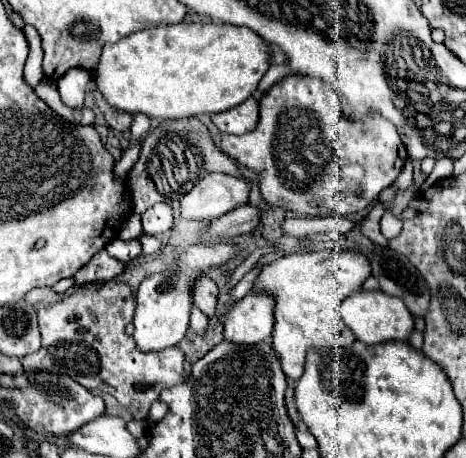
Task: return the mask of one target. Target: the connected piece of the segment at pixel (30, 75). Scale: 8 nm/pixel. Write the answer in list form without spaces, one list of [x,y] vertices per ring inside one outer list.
[[[27,24],[24,27],[24,33],[29,47],[28,57],[24,66],[24,79],[31,87],[37,87],[41,77],[43,77],[41,37],[37,35],[37,31],[31,25]]]

